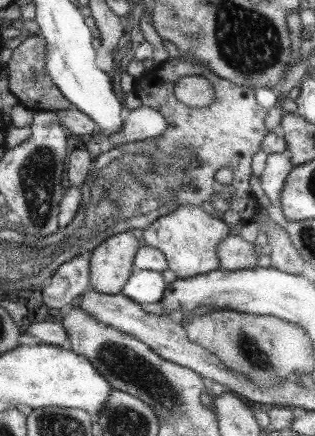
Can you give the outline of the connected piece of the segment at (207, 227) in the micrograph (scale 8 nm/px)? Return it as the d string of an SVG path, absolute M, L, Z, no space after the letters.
M183 204L170 214L158 217L142 231L142 238L146 246L156 247L168 260L168 269L176 279L190 278L194 275L212 273L220 269L217 246L221 240L230 235L229 226L221 219L214 218L200 210L197 206Z

